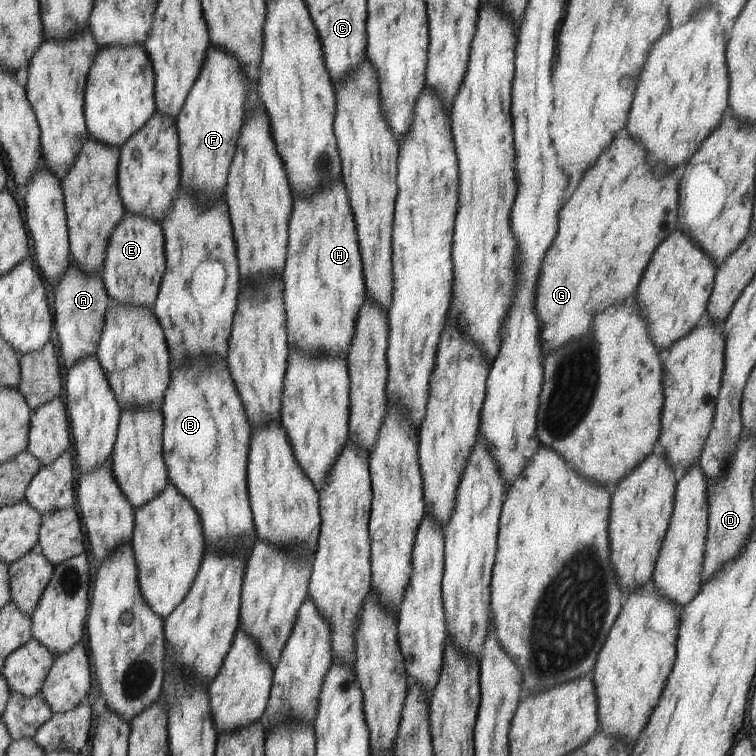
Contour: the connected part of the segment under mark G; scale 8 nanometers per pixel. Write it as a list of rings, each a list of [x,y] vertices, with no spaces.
[[[627,132],[621,134],[621,138],[605,150],[605,154],[601,154],[601,162],[597,162],[597,166],[593,166],[583,180],[585,182],[581,182],[577,194],[573,194],[561,210],[557,240],[549,248],[541,266],[537,286],[537,318],[541,322],[545,355],[577,338],[589,336],[593,330],[593,316],[597,312],[603,312],[611,304],[621,304],[627,296],[631,296],[649,262],[649,256],[657,244],[675,230],[675,178],[673,174],[653,178],[643,150],[629,138]]]

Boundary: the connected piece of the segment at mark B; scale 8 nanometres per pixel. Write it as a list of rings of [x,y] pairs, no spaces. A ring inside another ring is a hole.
[[[197,358],[185,366],[173,366],[162,410],[168,479],[199,512],[206,548],[225,550],[227,554],[250,554],[257,539],[248,490],[252,427],[225,360],[215,366],[215,362]]]

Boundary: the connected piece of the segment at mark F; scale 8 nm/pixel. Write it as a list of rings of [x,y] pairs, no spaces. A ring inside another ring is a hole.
[[[209,46],[207,58],[196,86],[177,119],[177,129],[181,142],[181,184],[193,188],[195,194],[213,198],[225,194],[229,172],[233,165],[241,128],[245,123],[247,100],[249,100],[251,78],[243,72],[241,62],[217,48]]]

